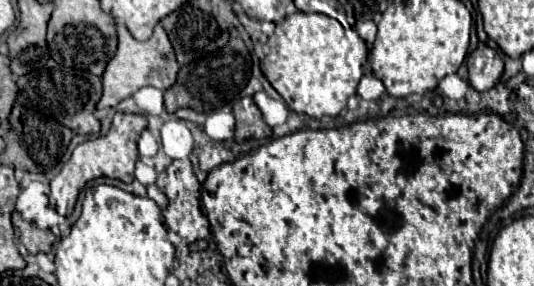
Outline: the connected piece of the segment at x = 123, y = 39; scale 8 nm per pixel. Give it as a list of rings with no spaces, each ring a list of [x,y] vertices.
[[[116,21],[116,25],[118,25],[118,51],[102,75],[104,93],[102,93],[102,99],[98,101],[98,109],[116,107],[120,101],[134,95],[140,87],[146,87],[146,85],[166,91],[168,87],[172,87],[176,83],[176,73],[180,69],[162,25],[156,25],[156,29],[148,41],[136,41],[122,21]]]

